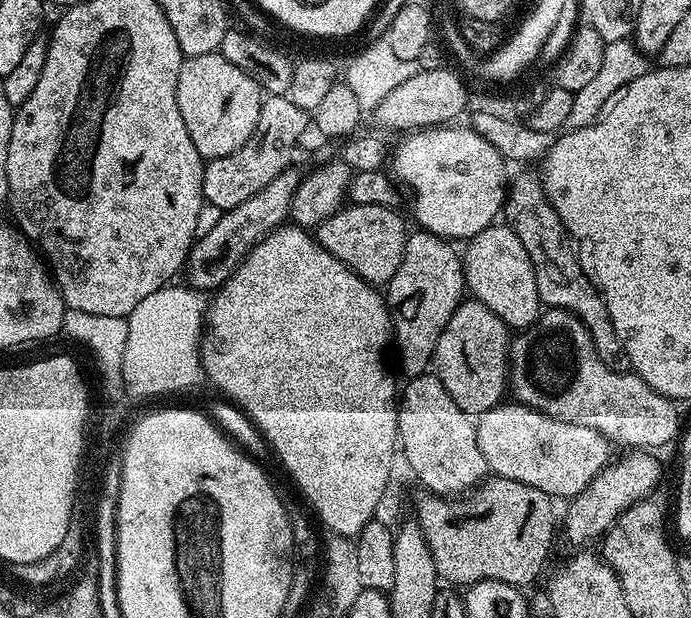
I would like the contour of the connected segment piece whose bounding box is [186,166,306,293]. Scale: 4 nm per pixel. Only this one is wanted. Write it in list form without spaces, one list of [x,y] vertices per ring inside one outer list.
[[[289,166],[286,170],[282,170],[282,174],[278,174],[278,178],[274,178],[274,182],[262,186],[262,190],[258,190],[258,194],[254,194],[254,198],[246,198],[246,202],[242,202],[242,206],[224,210],[214,227],[193,243],[186,261],[187,287],[203,293],[223,288],[224,283],[232,277],[234,270],[243,262],[249,250],[289,219],[294,190],[298,190],[298,186],[306,175],[305,169],[296,167]]]

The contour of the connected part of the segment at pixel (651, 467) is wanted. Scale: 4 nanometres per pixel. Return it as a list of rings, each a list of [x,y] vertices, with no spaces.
[[[628,450],[625,456],[613,459],[590,482],[586,490],[567,501],[568,509],[562,516],[562,532],[572,544],[584,546],[587,540],[599,537],[608,531],[608,527],[616,520],[621,512],[640,500],[647,500],[653,495],[652,491],[660,484],[660,464],[655,460],[653,453],[648,450]]]

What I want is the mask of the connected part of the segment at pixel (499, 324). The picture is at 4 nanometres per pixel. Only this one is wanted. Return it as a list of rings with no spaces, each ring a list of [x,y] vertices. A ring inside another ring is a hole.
[[[465,298],[450,314],[442,338],[434,357],[434,374],[446,386],[450,398],[458,402],[462,411],[479,414],[496,407],[505,399],[509,391],[508,350],[510,347],[510,329],[482,302]]]

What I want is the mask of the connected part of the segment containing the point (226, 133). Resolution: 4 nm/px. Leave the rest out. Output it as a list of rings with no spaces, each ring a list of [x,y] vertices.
[[[220,51],[189,56],[178,70],[178,110],[182,110],[194,150],[205,161],[229,156],[246,146],[246,138],[258,126],[261,99],[260,83],[246,70],[238,70],[234,62],[226,62]]]

